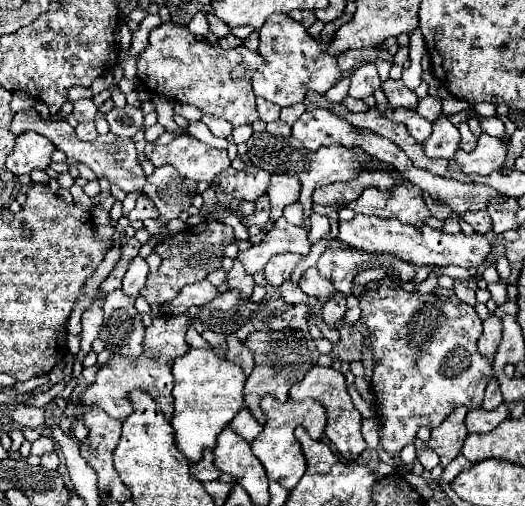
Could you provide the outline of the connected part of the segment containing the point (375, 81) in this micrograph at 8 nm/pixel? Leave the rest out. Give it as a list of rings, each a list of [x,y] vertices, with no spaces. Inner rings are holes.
[[[361,64],[355,74],[351,76],[351,88],[349,88],[349,96],[353,98],[367,98],[373,94],[373,90],[377,90],[381,86],[379,74],[375,64]]]

